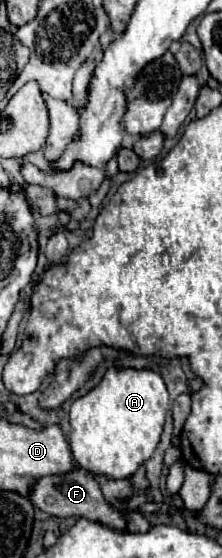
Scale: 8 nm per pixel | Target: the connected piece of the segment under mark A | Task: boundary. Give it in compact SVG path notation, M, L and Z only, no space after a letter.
M109 369L103 381L71 405L69 445L77 463L107 479L131 477L151 459L169 409L169 393L161 375L137 369Z

